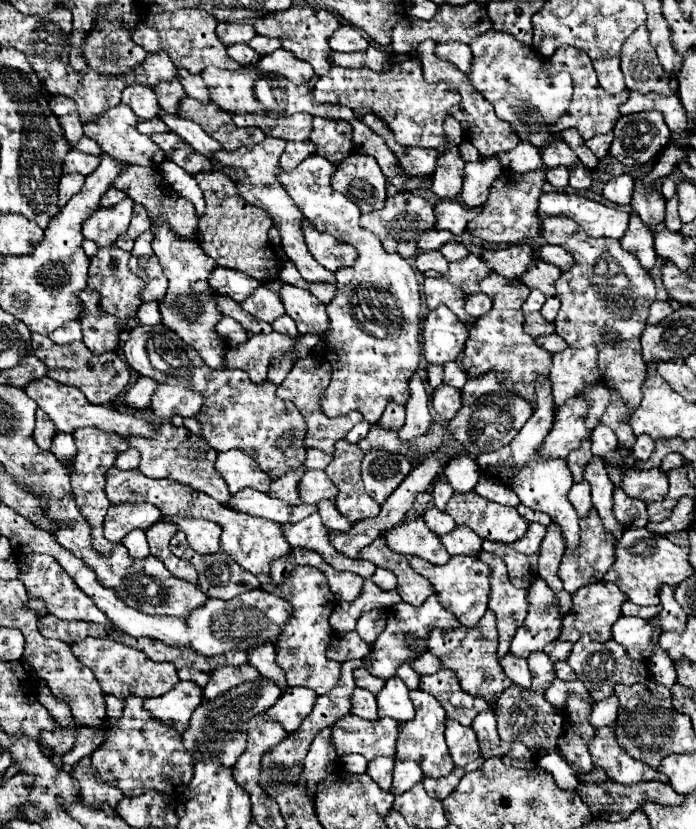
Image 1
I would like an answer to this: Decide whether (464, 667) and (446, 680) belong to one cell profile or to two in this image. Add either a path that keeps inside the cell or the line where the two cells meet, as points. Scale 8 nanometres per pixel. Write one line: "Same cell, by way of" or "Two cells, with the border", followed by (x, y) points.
Two cells, with the border (443, 667), (449, 668), (456, 673), (464, 692), (468, 692), (472, 696), (483, 696), (489, 701), (494, 702)

